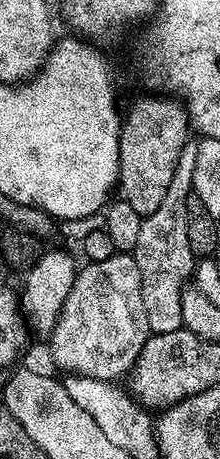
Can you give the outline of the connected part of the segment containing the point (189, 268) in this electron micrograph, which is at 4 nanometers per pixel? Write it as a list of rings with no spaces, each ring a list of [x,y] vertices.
[[[185,142],[179,161],[171,176],[170,187],[163,196],[162,203],[155,212],[146,215],[140,224],[138,243],[131,252],[136,260],[140,276],[143,310],[147,315],[150,333],[162,334],[182,329],[182,294],[187,278],[192,277],[197,259],[188,243],[187,196],[193,191],[194,170],[196,165],[197,142]]]

